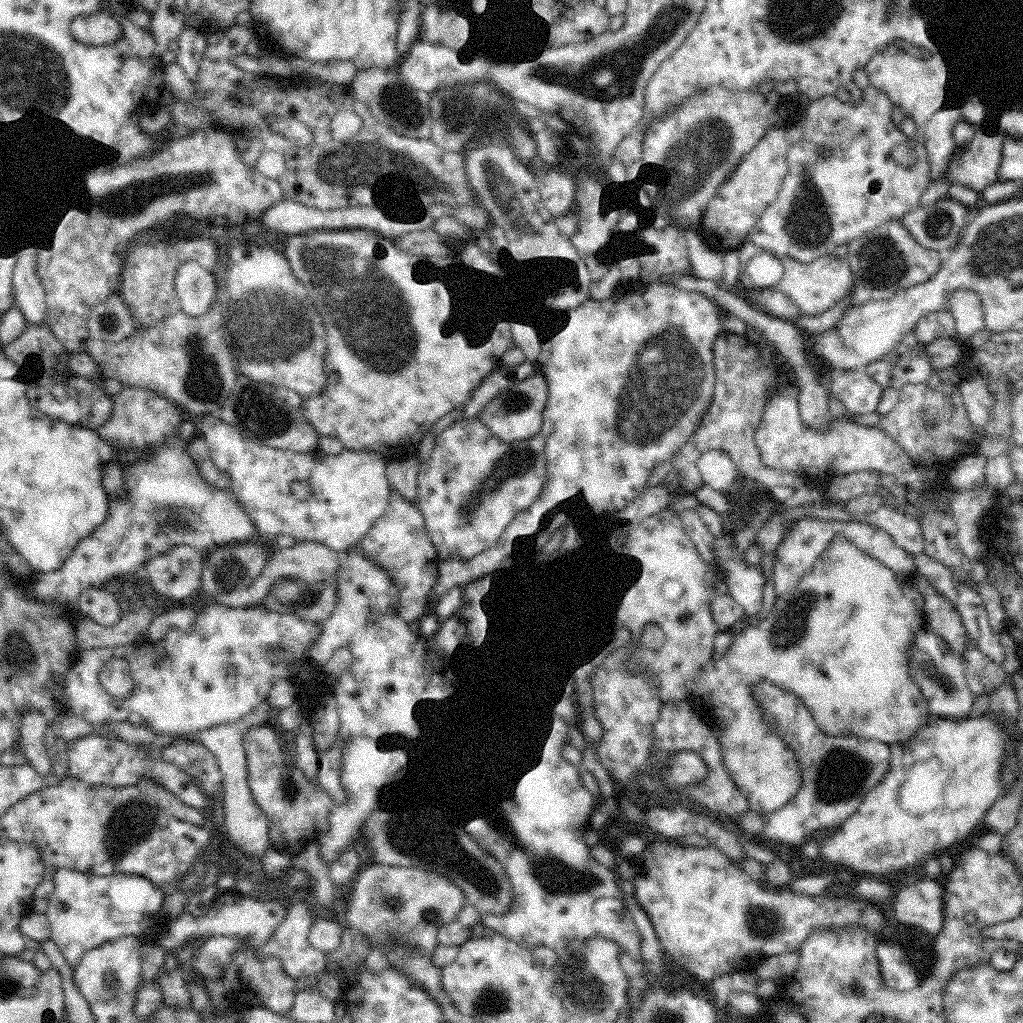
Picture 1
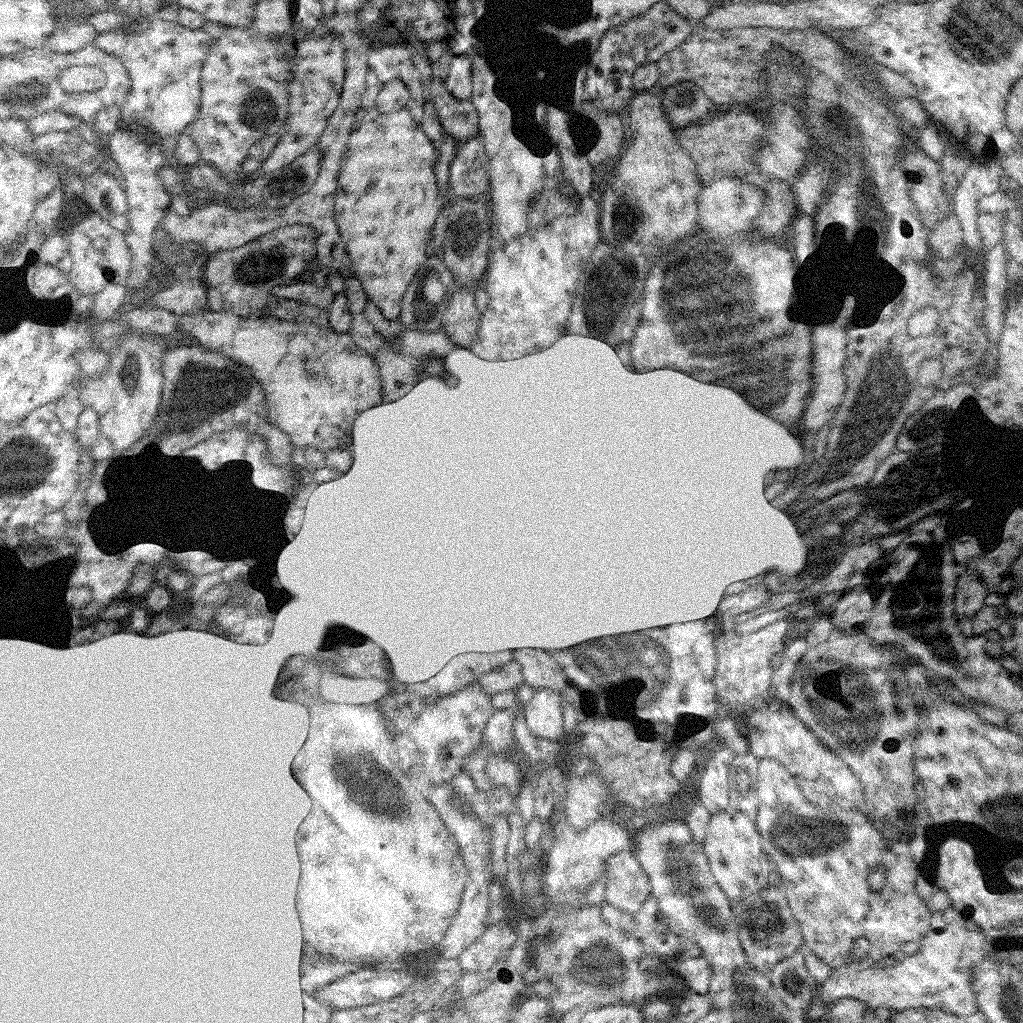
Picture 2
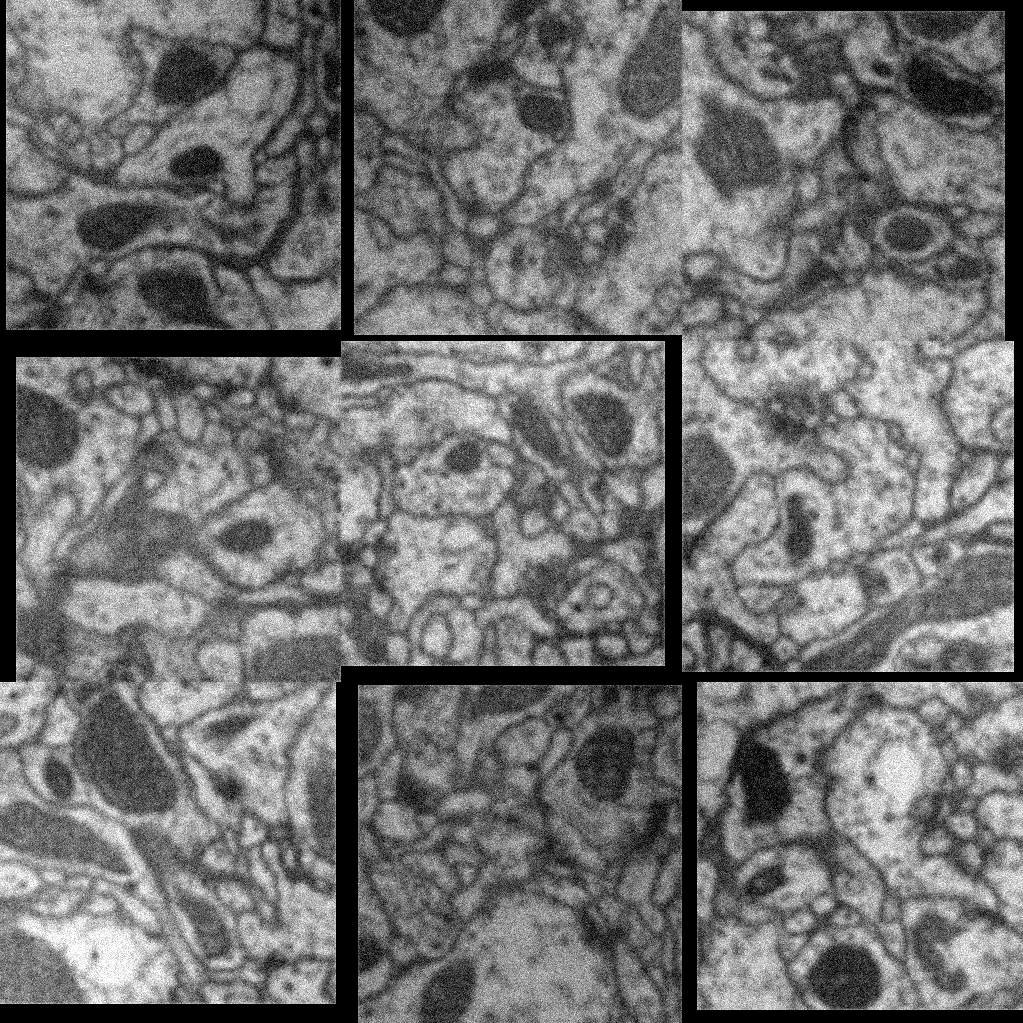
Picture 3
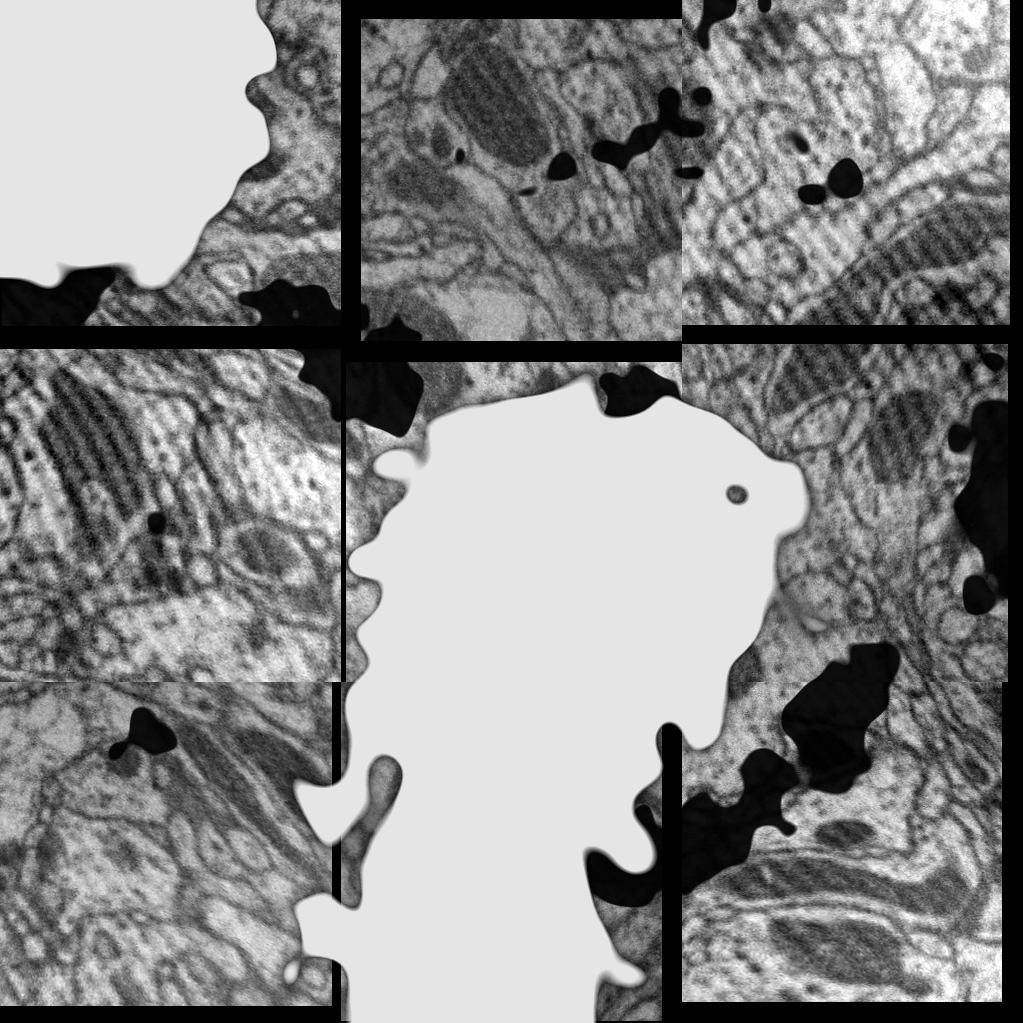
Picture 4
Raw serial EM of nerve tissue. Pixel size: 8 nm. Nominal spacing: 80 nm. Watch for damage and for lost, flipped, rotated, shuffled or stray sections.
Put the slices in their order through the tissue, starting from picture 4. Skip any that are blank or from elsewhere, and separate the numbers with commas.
4, 3, 2, 1

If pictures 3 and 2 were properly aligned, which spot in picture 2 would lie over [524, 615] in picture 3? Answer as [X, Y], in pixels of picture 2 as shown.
[90, 168]

